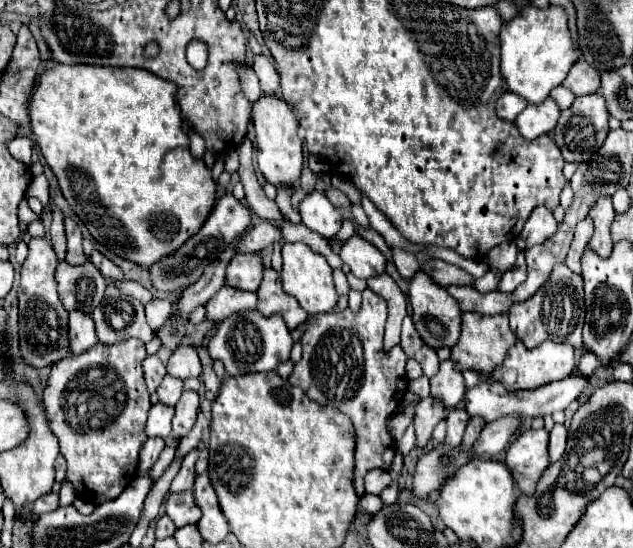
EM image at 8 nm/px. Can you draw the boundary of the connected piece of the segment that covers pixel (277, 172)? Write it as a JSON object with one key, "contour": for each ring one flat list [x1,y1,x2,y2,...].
{"contour":[[260,96,252,108,252,122,256,128,256,146,258,148,258,168,272,186,296,188,296,182,302,174,302,140,298,136,298,120,286,102,278,96]]}

